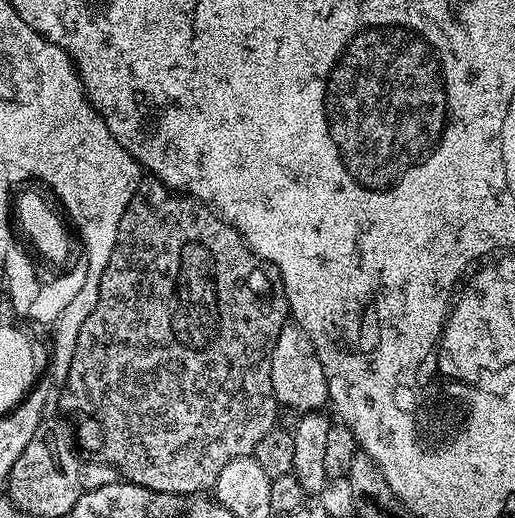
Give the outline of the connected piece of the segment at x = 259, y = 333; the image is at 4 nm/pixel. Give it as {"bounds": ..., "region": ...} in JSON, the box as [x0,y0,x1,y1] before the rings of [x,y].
{"bounds":[59,197,290,497],"region":[[[135,197],[129,202],[119,221],[115,249],[98,285],[97,304],[79,329],[70,372],[60,392],[59,407],[62,412],[69,411],[65,413],[75,428],[76,446],[96,462],[111,465],[124,482],[134,483],[162,495],[193,497],[213,488],[227,461],[252,455],[255,445],[259,445],[259,441],[263,441],[263,437],[267,437],[267,433],[278,426],[279,404],[271,389],[271,357],[275,341],[282,327],[286,326],[290,314],[289,300],[285,297],[285,288],[281,285],[281,275],[277,268],[272,263],[266,263],[260,255],[253,254],[238,231],[212,207],[188,197],[141,198]]]}

